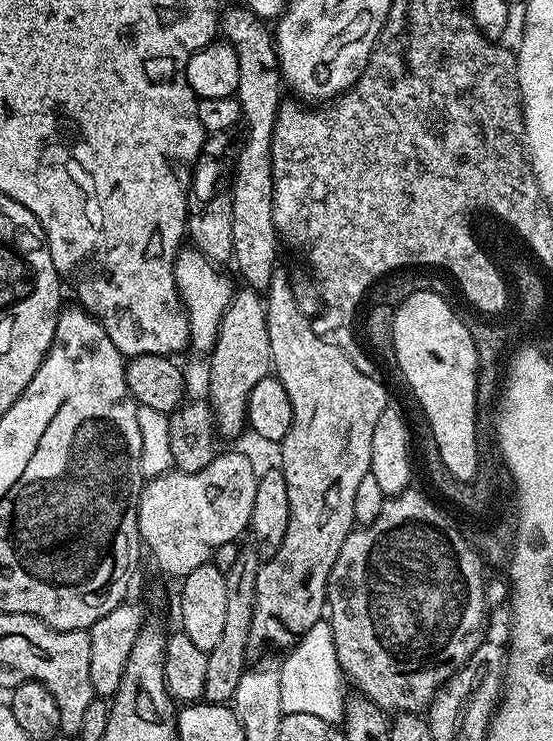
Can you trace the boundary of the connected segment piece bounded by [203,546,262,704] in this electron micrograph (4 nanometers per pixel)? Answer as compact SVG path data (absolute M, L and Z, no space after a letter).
M241 547L234 561L234 566L224 572L226 578L226 623L222 629L222 639L214 650L208 653L206 662L206 686L203 699L210 704L228 704L233 699L238 682L241 681L245 669L249 667L250 622L254 614L256 601L256 575L262 563L262 556L255 547Z

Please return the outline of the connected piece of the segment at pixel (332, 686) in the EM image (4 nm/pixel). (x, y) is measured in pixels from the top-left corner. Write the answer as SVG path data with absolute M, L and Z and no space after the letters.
M321 622L310 626L310 630L306 630L306 634L292 645L285 656L288 657L285 658L284 665L279 665L278 668L283 715L314 714L314 718L322 718L326 722L339 725L344 718L346 677L340 671L331 623Z

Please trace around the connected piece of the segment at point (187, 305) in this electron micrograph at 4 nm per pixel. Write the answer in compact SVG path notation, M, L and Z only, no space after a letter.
M193 246L181 247L176 256L174 278L180 291L180 301L184 303L184 313L188 316L188 338L191 347L204 354L211 353L218 338L220 320L226 314L234 295L232 280L217 265Z

